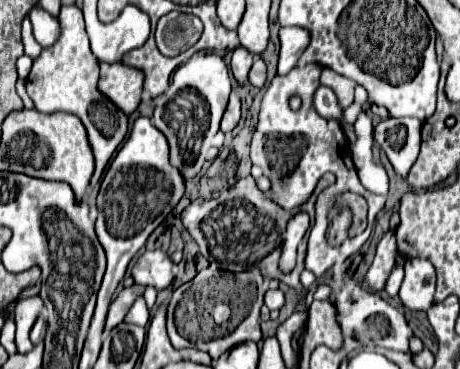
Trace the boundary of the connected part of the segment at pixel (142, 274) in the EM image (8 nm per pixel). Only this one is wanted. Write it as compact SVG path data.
M162 250L144 252L132 268L132 278L138 284L154 286L156 290L164 290L174 280L174 262Z

